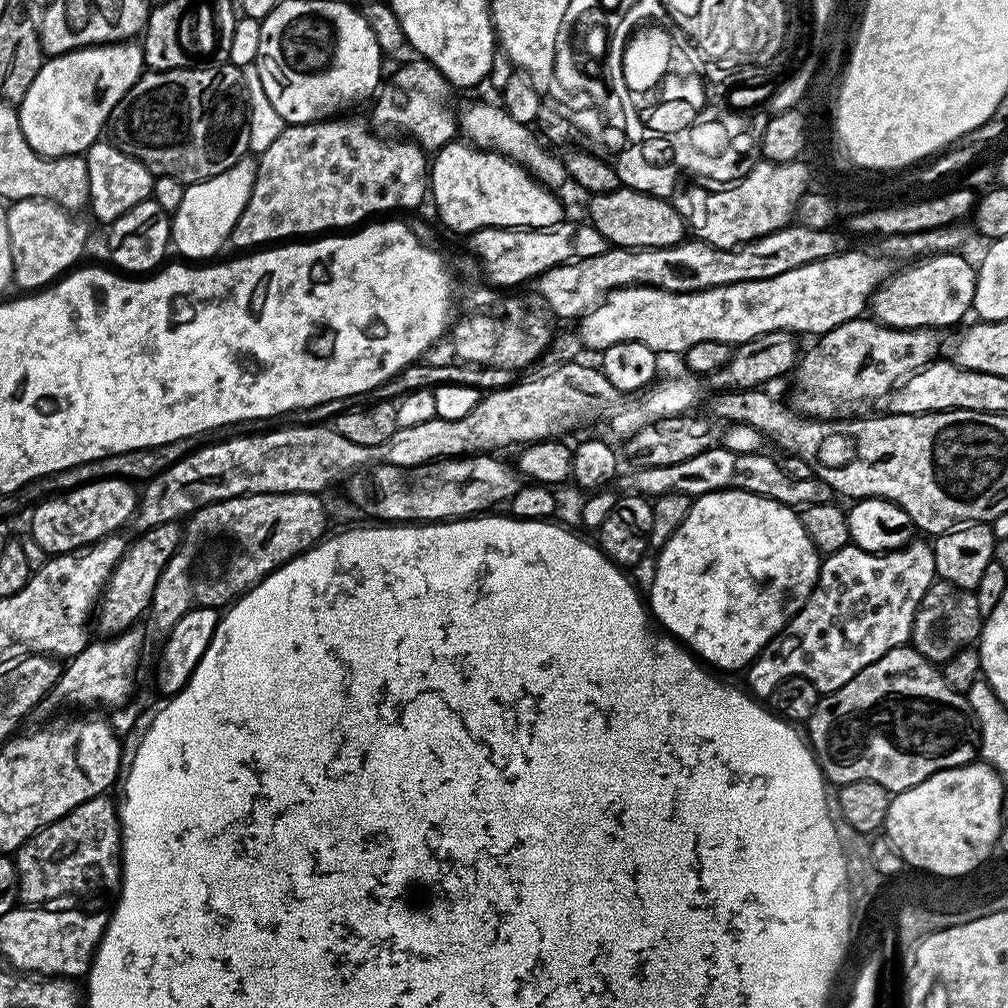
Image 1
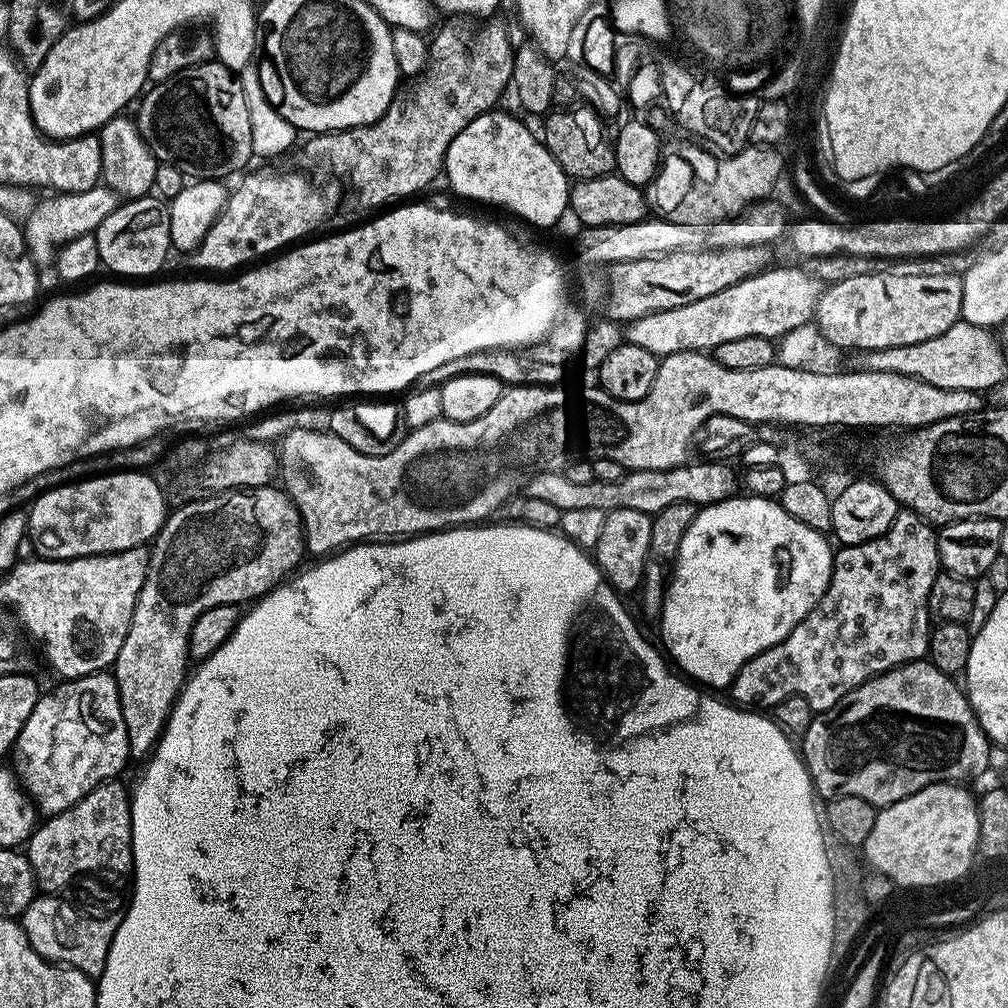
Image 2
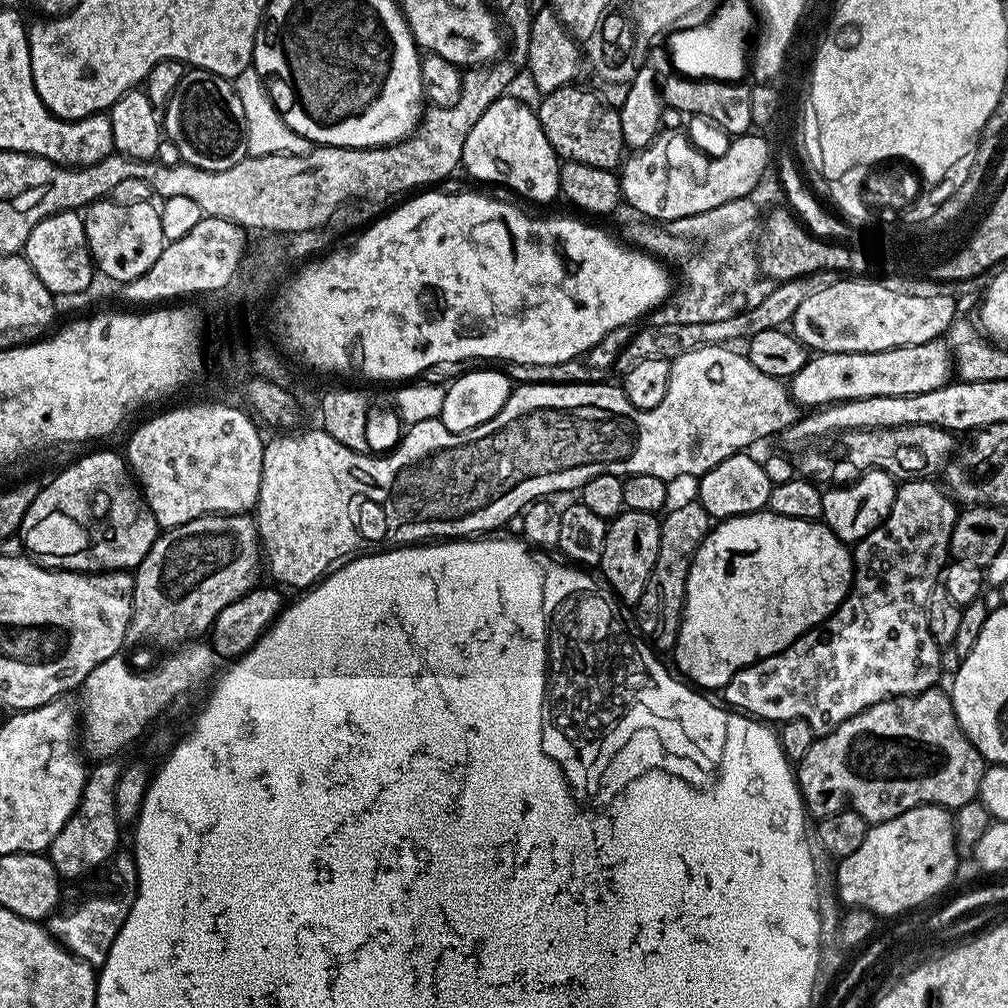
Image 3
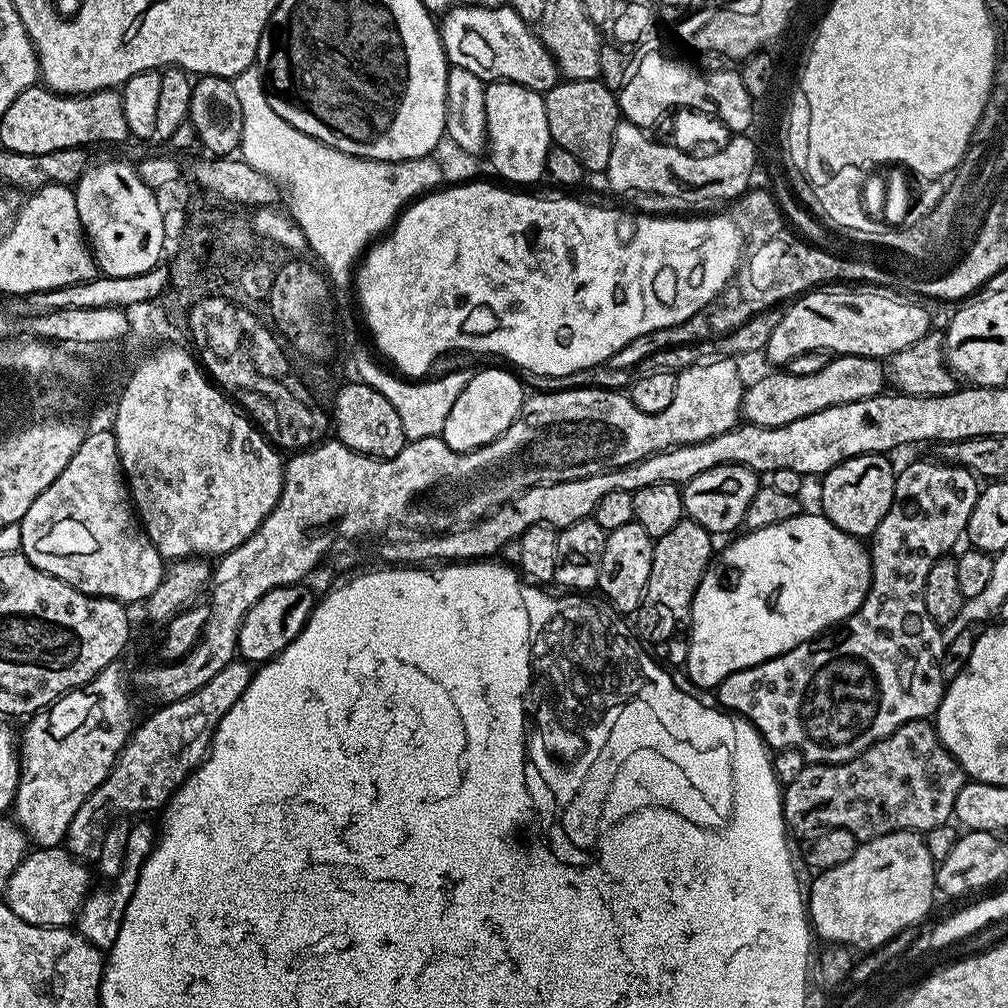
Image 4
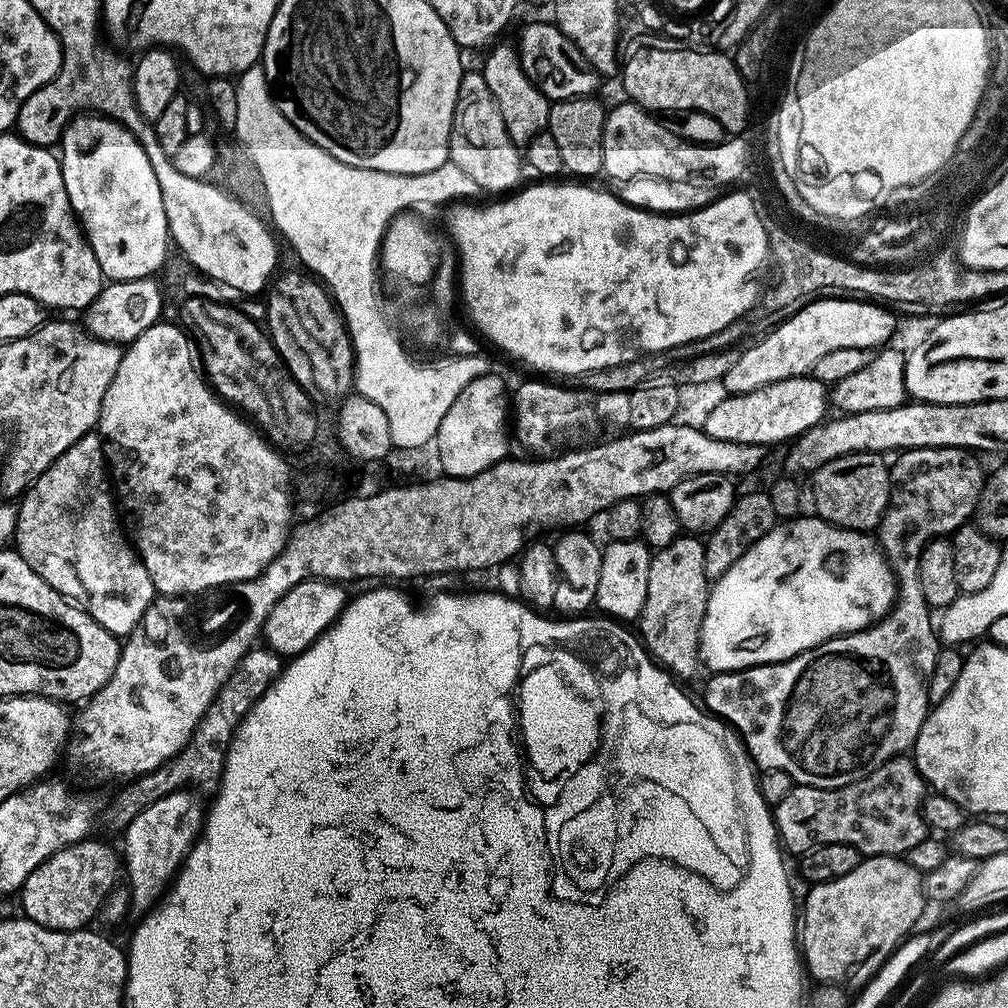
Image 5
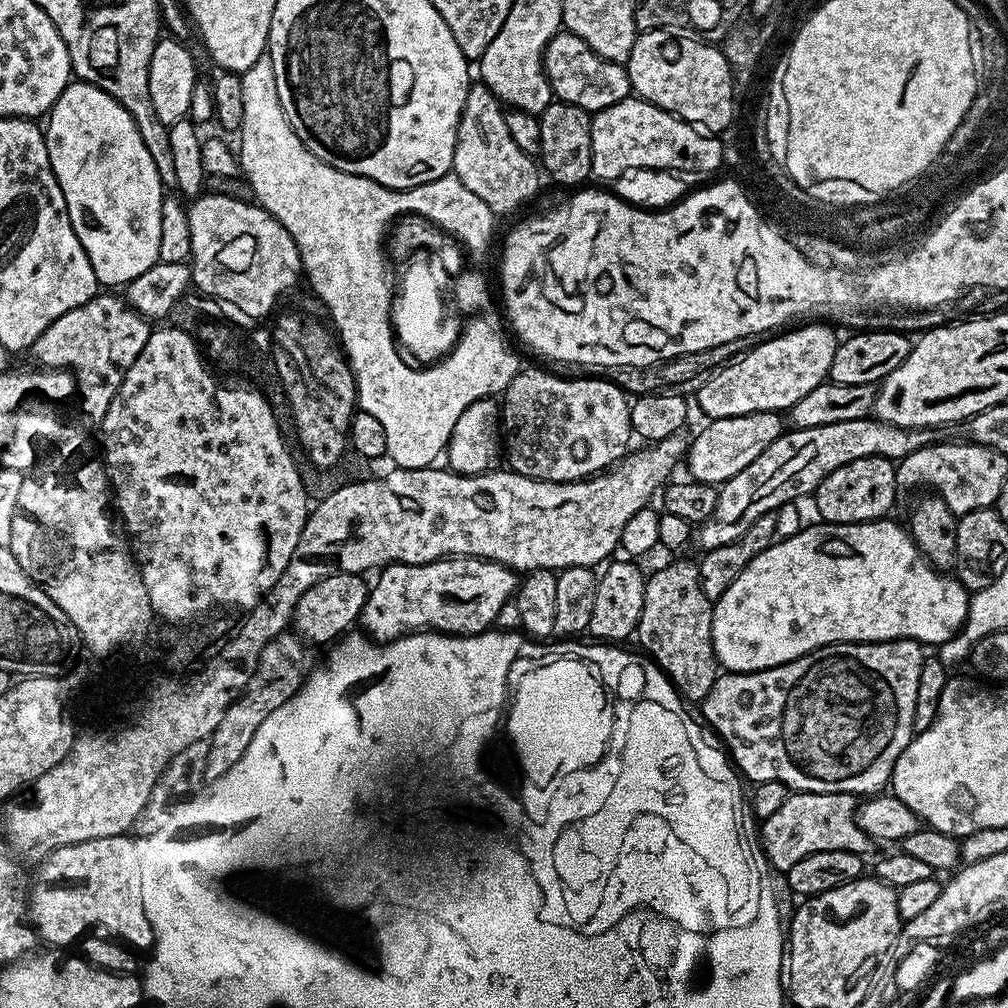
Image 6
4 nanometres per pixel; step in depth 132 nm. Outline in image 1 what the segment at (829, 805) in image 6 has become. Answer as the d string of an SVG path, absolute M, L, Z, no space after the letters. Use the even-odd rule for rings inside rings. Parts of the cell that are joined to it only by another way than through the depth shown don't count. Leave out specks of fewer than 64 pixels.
M911 645L895 647L866 670L858 670L846 686L821 695L814 714L806 721L806 740L825 781L837 786L850 782L878 782L887 792L898 793L926 782L930 774L971 764L978 756L978 729L967 697L948 686L943 673L922 658Z

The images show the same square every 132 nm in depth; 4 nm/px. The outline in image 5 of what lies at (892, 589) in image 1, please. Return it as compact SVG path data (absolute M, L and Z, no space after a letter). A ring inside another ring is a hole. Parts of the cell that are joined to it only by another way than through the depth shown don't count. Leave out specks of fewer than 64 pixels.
M915 448L914 450L910 450L909 452L899 453L897 460L900 461L898 461L897 464L894 464L894 491L892 494L892 501L890 501L890 503L888 504L888 508L884 512L884 517L880 519L878 525L878 533L880 532L880 536L878 535L878 543L880 547L884 549L884 555L888 557L888 562L892 565L892 570L896 574L898 581L898 591L896 593L895 604L892 605L892 609L890 609L890 611L887 612L881 620L876 621L876 623L872 624L869 628L863 628L862 630L858 630L857 632L849 632L846 636L836 636L832 640L822 642L818 646L814 646L810 650L806 650L802 654L798 654L797 656L790 658L789 660L780 660L776 664L756 664L752 668L741 668L738 672L718 672L707 677L709 680L708 685L706 685L704 688L705 705L703 704L703 707L707 709L707 711L711 713L711 715L727 722L733 729L735 729L735 731L738 733L739 739L742 741L743 747L746 749L748 755L751 756L753 765L755 765L757 769L786 770L786 774L790 774L790 778L797 785L808 784L812 788L841 788L842 786L846 786L847 784L856 783L860 779L866 778L867 775L873 774L874 770L878 770L878 768L882 766L886 761L892 760L898 755L907 753L909 749L911 749L913 745L915 745L918 734L920 733L922 726L924 725L924 720L927 718L930 711L930 703L928 701L928 683L930 682L931 675L934 674L936 656L939 654L942 647L938 639L938 628L934 623L933 613L928 607L926 598L922 598L922 590L920 589L920 583L918 582L918 562L920 561L922 550L927 544L929 544L930 541L932 541L934 538L947 537L949 534L959 530L963 526L963 524L969 523L969 521L971 521L973 517L975 517L972 516L975 514L975 512L977 515L978 509L982 504L982 497L986 492L986 484L984 488L984 468L982 465L980 465L979 459L981 460L981 457L977 455L975 451L966 448Z

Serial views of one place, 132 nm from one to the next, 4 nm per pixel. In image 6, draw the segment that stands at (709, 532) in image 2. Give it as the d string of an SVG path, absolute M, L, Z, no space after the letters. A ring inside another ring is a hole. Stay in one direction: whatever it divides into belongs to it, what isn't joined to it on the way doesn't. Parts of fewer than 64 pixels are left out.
M892 518L870 520L866 524L830 524L827 522L815 522L809 526L801 527L798 534L794 534L785 540L777 539L769 548L762 550L734 582L714 602L712 609L712 645L716 651L716 659L729 672L760 672L764 668L773 668L779 664L785 664L796 660L816 648L827 644L877 644L883 640L917 640L921 646L939 646L954 638L960 631L965 620L968 619L968 601L970 593L959 580L951 575L936 571L925 560L922 553L916 549L916 544L908 535L907 527L898 525Z

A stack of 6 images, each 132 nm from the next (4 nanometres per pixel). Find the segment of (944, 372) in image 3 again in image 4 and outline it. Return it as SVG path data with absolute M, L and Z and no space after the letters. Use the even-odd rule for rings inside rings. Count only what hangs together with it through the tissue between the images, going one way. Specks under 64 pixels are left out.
M837 355L818 374L794 376L784 370L776 370L773 376L749 383L744 390L742 416L749 424L763 428L786 426L806 414L826 410L846 402L858 402L862 398L879 396L886 388L886 368L879 359L870 356Z

